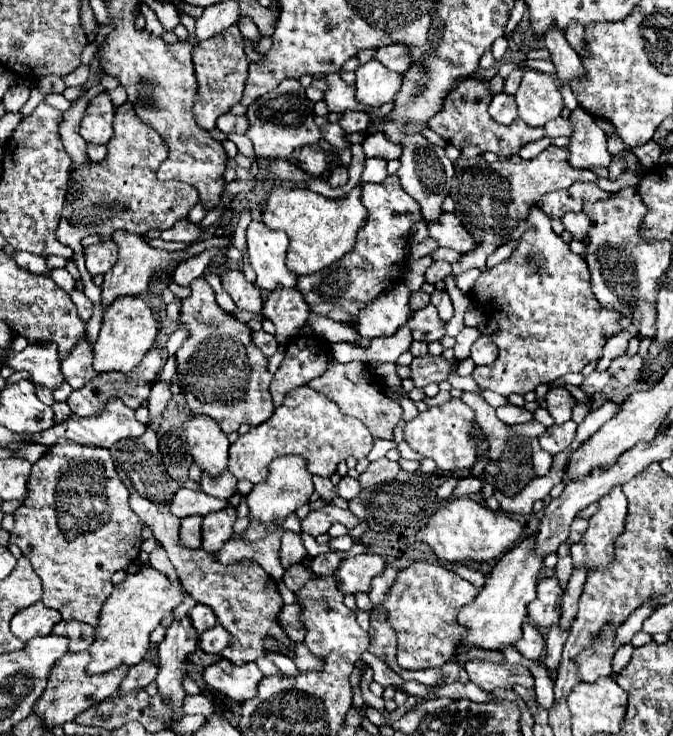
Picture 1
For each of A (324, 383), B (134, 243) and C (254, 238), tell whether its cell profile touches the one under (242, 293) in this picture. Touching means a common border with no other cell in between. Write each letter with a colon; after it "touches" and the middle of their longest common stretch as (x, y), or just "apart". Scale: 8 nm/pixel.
A: apart
B: apart
C: touches (259, 287)

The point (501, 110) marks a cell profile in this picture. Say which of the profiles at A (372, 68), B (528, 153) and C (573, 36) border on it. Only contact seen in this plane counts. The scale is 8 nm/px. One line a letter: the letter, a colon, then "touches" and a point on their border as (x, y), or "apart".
A: apart
B: apart
C: apart

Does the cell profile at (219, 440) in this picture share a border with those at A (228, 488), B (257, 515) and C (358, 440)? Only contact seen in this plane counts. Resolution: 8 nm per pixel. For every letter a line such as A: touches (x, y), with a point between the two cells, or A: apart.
A: touches (212, 474)
B: apart
C: touches (227, 455)

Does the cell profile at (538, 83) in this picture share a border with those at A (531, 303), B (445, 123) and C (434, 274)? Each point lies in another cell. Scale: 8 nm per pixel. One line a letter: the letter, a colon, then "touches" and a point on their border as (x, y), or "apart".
A: apart
B: touches (528, 124)
C: apart

